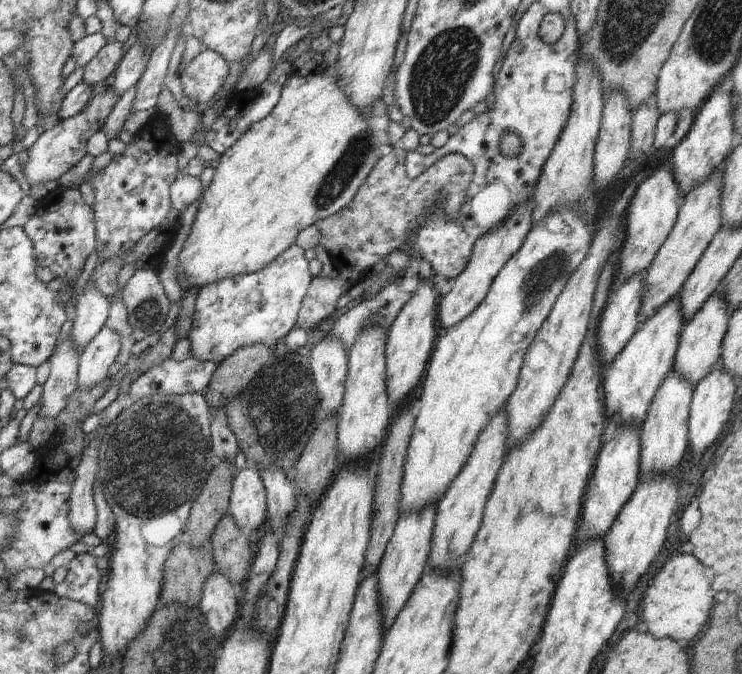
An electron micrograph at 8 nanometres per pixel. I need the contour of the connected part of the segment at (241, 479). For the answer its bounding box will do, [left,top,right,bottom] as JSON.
[228,464,267,531]

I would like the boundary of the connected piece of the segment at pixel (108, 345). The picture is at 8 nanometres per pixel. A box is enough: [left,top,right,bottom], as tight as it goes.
[77,325,120,388]

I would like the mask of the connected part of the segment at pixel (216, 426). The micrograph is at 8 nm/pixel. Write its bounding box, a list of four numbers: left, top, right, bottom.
[210,408,239,464]

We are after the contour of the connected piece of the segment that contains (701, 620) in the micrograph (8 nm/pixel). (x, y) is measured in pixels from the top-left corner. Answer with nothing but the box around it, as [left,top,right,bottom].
[644,554,715,640]

